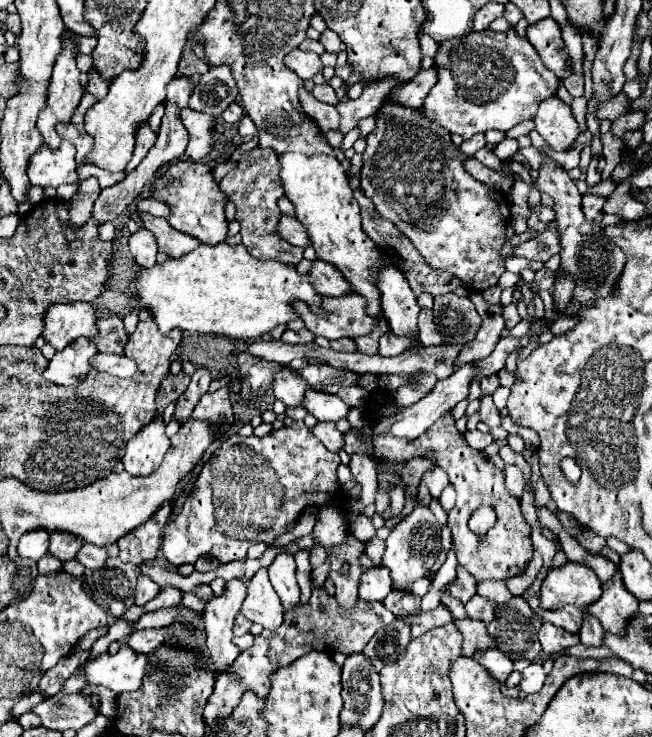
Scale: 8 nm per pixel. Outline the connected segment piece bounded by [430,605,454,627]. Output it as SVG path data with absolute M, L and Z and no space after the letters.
M439 605L438 608L430 611L430 614L433 616L434 627L443 626L448 622L454 621L450 612L448 612L442 605Z

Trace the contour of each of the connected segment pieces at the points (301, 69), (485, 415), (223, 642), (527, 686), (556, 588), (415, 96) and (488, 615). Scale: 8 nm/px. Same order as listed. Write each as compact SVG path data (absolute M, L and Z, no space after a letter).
M298 48L292 50L290 54L286 54L284 56L284 62L302 80L310 80L316 72L322 70L322 62L320 62L320 56L318 54L314 54L314 52L302 52Z
M484 396L482 400L480 400L480 416L482 416L482 422L486 424L486 426L490 426L490 428L494 428L494 426L500 426L500 422L502 422L502 418L500 418L500 412L498 412L498 408L494 406L494 402L492 402L492 396Z
M230 580L226 584L226 592L218 598L212 598L202 614L206 626L208 654L218 672L230 672L230 666L240 656L240 648L232 642L232 626L244 602L244 594L246 582Z
M532 662L524 672L522 672L522 680L520 680L520 688L526 694L536 694L546 680L546 672L542 668L542 664Z
M566 562L560 568L552 568L542 580L540 608L558 610L566 604L576 608L588 608L602 596L602 582L584 564Z
M436 66L428 68L428 70L422 70L412 82L404 84L404 86L398 86L392 90L392 98L396 98L400 104L408 106L408 108L420 108L424 98L428 96L430 88L436 84L438 76L436 76Z
M474 596L466 606L466 614L468 614L468 618L474 618L474 620L482 620L482 622L490 622L492 620L492 616L494 616L494 608L496 608L496 604L494 602L486 602L486 598L482 598L482 596Z

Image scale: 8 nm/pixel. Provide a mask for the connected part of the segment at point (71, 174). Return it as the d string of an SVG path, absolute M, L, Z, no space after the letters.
M68 140L52 150L48 144L42 144L28 162L28 178L32 186L52 186L58 188L60 184L76 184L76 160L74 160L74 146Z

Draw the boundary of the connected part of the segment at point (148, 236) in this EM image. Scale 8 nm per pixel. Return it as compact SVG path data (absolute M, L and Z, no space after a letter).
M138 230L134 234L130 234L128 238L128 246L130 252L134 256L134 260L142 266L142 268L152 268L156 264L156 240L152 238L152 232L148 230Z

